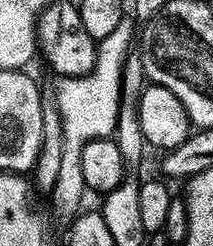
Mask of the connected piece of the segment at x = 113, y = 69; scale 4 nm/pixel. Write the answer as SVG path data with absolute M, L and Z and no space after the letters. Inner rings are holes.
M124 18L120 24L116 26L115 31L111 35L99 39L97 43L96 64L93 66L89 74L84 77L59 77L56 86L56 95L54 101L59 108L61 120L63 121L64 138L62 142L62 157L60 161L60 169L58 178L56 178L55 186L50 193L52 206L56 209L57 214L62 218L71 219L77 217L81 211L80 204L83 196L86 196L86 181L83 174L83 150L94 139L102 139L111 137L116 130L117 120L119 116L119 106L121 102L121 84L122 72L125 64L125 58L131 51L132 34L134 32L129 19Z

